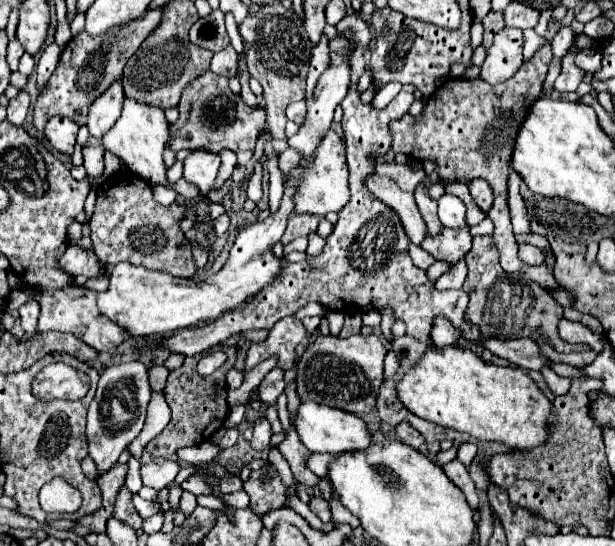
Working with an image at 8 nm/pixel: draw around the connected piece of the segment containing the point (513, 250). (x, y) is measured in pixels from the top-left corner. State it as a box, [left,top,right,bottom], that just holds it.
[392,19,572,307]

